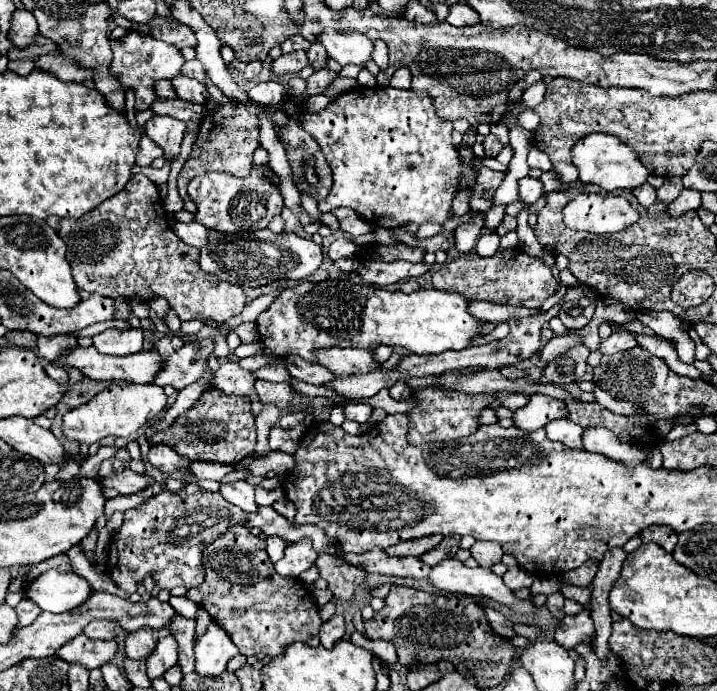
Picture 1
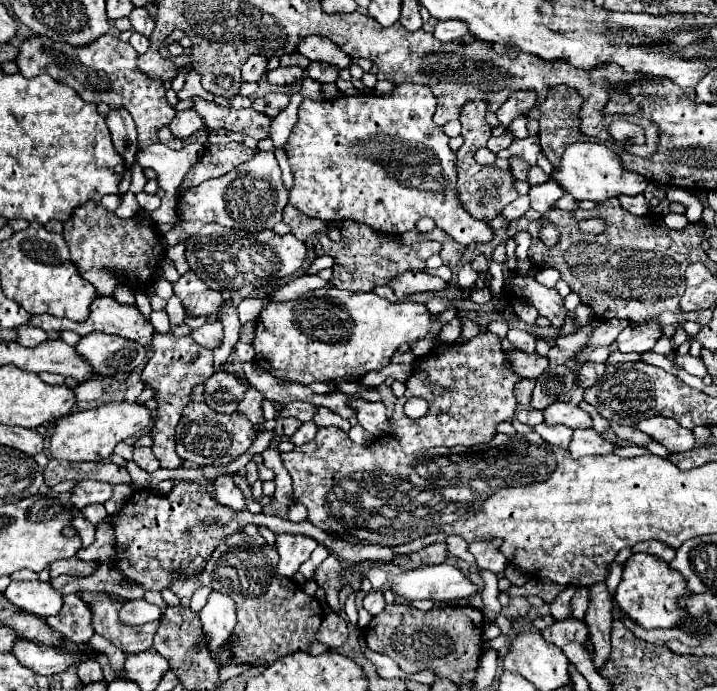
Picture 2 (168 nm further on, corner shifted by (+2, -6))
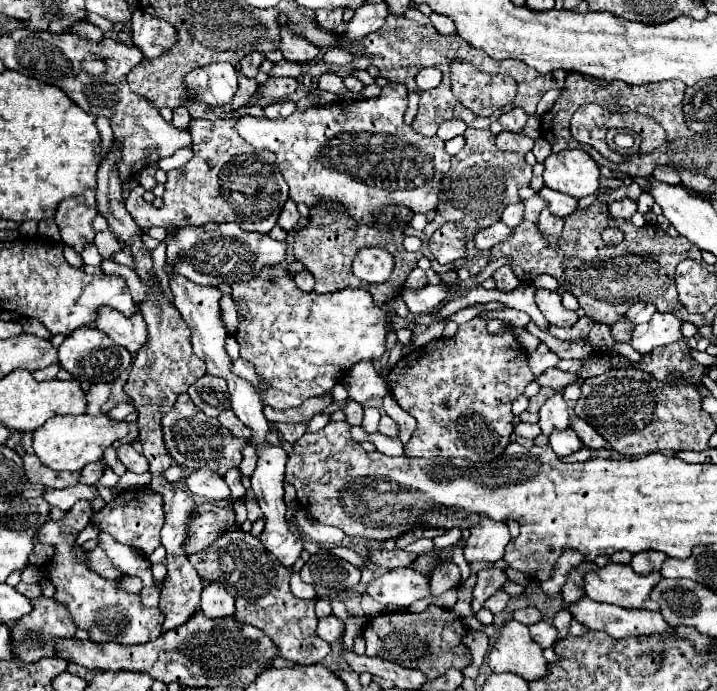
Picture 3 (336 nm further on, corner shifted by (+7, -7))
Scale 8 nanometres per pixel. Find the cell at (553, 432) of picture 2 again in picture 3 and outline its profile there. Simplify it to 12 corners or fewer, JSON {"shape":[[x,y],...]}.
{"shape":[[554,394],[540,408],[542,434],[568,428],[568,404]]}

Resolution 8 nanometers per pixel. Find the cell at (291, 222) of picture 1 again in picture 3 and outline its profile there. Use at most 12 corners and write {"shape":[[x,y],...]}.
{"shape":[[288,200],[278,218],[286,232],[296,228],[300,214],[294,200]]}

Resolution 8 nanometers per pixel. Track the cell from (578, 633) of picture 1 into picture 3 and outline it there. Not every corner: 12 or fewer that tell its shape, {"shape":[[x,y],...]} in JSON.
{"shape":[[544,620],[528,626],[542,648],[554,646],[558,632]]}

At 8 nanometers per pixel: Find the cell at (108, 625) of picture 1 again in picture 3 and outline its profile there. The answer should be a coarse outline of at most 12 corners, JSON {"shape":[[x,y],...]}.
{"shape":[[166,576],[152,586],[144,586],[140,596],[148,608],[158,606]]}

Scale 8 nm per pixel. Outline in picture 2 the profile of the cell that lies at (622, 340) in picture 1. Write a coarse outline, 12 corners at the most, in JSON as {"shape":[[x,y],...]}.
{"shape":[[655,321],[627,327],[617,337],[621,353],[649,351],[661,337]]}

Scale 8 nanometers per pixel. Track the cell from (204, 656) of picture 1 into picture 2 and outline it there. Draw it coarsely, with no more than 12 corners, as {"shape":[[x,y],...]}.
{"shape":[[213,591],[199,619],[217,657],[237,623],[233,599]]}

